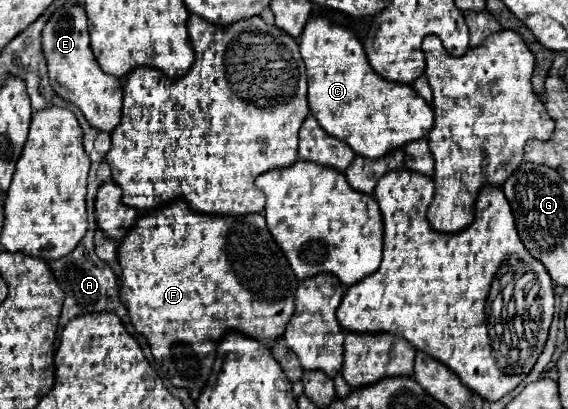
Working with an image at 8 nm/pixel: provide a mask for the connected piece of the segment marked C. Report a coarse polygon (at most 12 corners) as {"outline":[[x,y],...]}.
{"outline":[[328,17],[300,35],[320,127],[378,159],[428,137],[430,105],[372,71]]}

